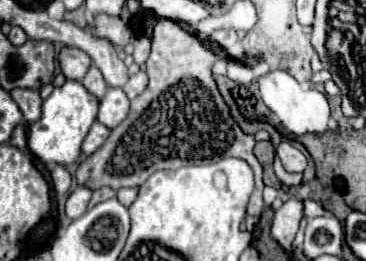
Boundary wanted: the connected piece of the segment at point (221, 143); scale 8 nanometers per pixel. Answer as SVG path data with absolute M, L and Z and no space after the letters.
M161 18L153 28L151 38L147 90L131 102L129 116L111 130L105 144L79 164L77 182L89 190L109 186L117 192L125 186L141 186L141 182L145 182L157 170L209 164L223 156L233 156L245 160L255 172L255 190L247 206L247 216L261 218L265 202L261 164L253 154L255 138L243 134L233 122L229 108L225 106L211 76L211 66L215 60L217 56L193 34L183 30L177 22Z

